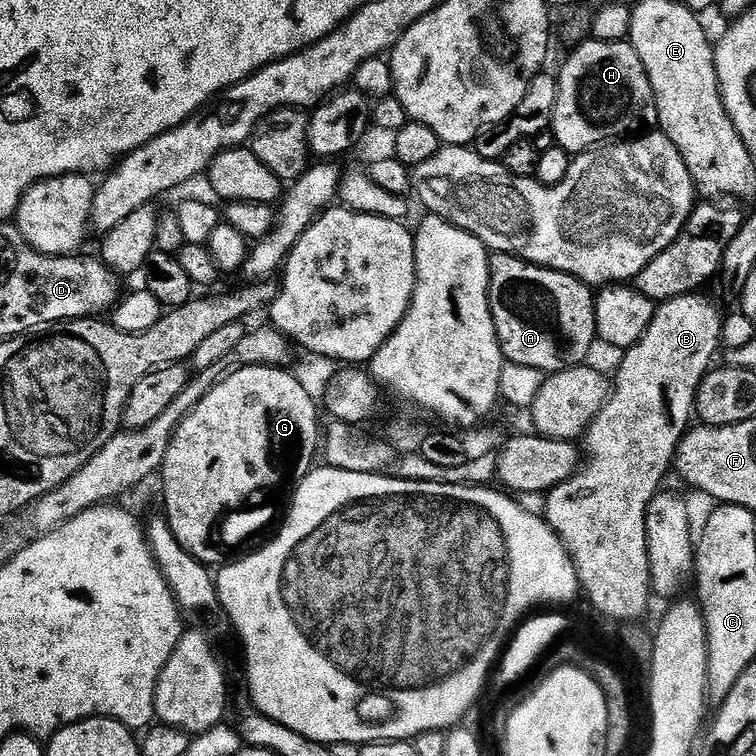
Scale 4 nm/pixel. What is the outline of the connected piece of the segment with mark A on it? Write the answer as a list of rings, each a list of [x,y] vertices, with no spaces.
[[[506,252],[495,253],[490,260],[488,301],[492,307],[496,337],[500,339],[500,349],[504,351],[505,361],[509,364],[534,366],[545,374],[579,368],[591,354],[592,343],[597,343],[593,289],[584,281],[568,276],[565,272],[555,272],[552,268],[529,264],[519,256],[509,256]]]

